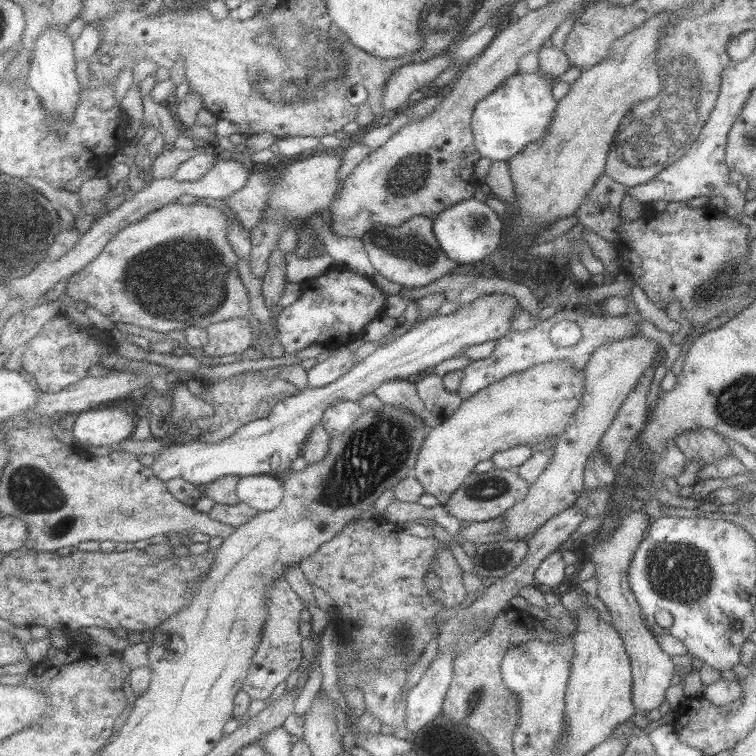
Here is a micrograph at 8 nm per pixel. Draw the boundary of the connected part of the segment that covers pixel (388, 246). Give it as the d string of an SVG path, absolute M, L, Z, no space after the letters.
M418 216L399 228L378 225L363 240L379 274L406 288L426 287L461 266L444 250L435 231L435 220L428 216Z

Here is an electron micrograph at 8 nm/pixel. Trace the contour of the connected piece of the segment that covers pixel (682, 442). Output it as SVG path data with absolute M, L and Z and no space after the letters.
M696 427L692 431L678 433L678 437L674 437L674 443L688 461L702 459L704 466L728 454L734 456L723 436L712 429Z

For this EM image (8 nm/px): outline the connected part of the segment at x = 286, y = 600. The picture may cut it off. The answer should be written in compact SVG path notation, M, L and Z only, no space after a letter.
M284 577L280 578L274 588L270 588L268 592L268 607L270 607L270 615L272 618L268 620L266 628L264 628L264 640L262 646L258 648L258 652L254 658L248 680L244 684L244 690L248 692L254 700L270 699L272 694L276 692L276 688L283 684L284 680L288 680L292 676L292 672L298 671L302 662L304 662L304 636L300 630L302 624L303 598L290 581Z

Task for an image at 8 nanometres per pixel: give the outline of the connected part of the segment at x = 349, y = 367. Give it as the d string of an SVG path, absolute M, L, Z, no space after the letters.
M348 345L335 347L338 350L336 356L332 356L327 362L319 363L308 372L310 387L322 388L336 382L339 378L351 372L360 362L354 360L354 353Z

